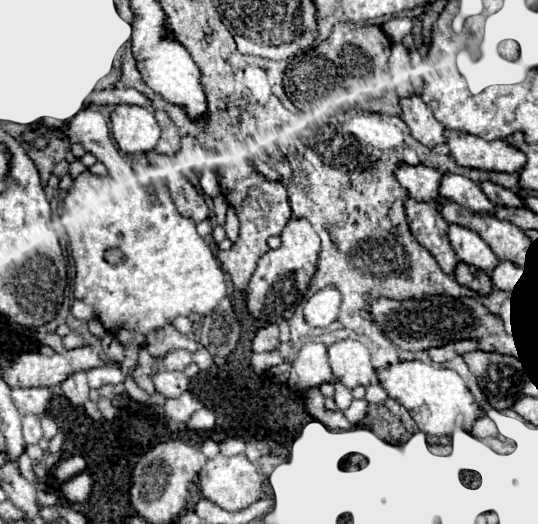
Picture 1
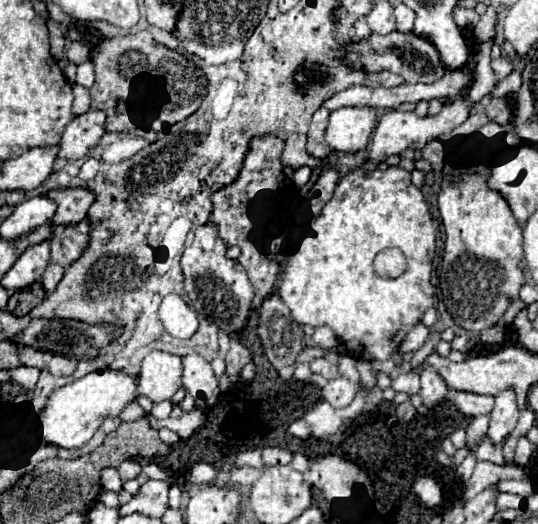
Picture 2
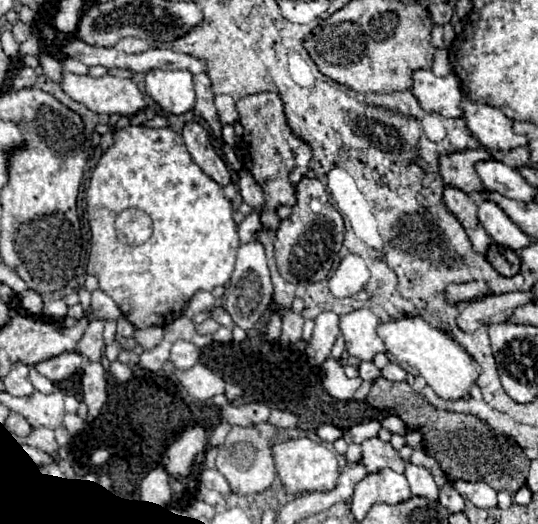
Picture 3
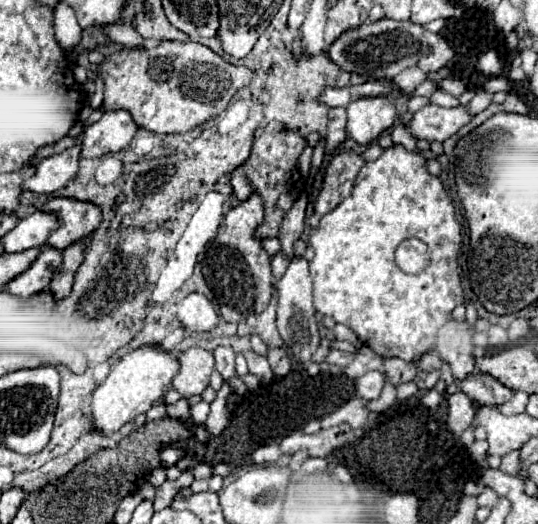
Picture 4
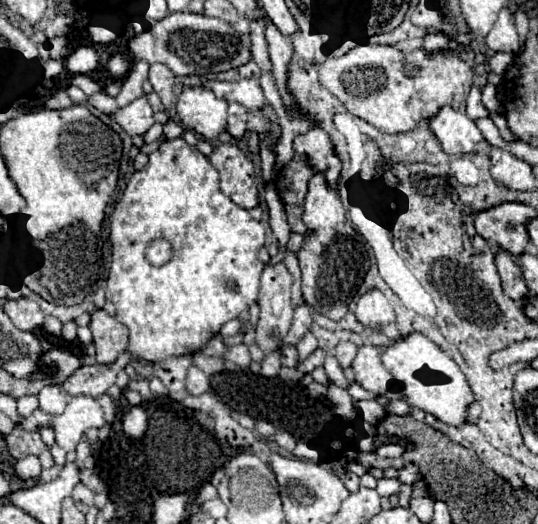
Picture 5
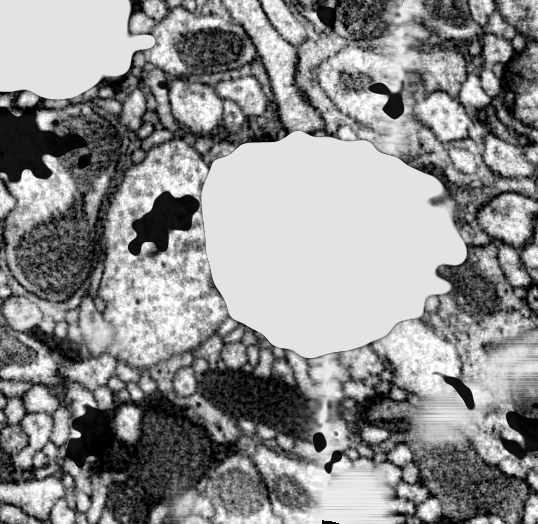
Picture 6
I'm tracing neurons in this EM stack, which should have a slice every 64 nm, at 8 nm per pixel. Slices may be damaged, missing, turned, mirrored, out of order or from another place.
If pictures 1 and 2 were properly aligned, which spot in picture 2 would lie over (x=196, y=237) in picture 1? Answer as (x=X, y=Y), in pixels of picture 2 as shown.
(x=307, y=247)

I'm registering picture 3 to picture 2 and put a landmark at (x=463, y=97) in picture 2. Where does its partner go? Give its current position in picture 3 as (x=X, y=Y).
(x=57, y=62)

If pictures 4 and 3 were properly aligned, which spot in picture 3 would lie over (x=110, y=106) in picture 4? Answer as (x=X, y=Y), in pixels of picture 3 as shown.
(x=430, y=64)

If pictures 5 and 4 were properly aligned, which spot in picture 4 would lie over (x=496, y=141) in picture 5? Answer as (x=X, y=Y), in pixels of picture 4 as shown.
(x=76, y=141)

